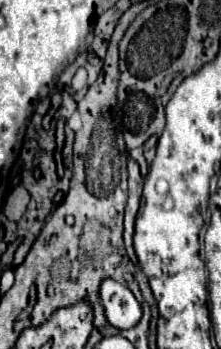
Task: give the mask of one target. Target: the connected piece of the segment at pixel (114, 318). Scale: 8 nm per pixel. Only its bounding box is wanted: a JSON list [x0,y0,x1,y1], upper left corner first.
[100,279,142,329]

